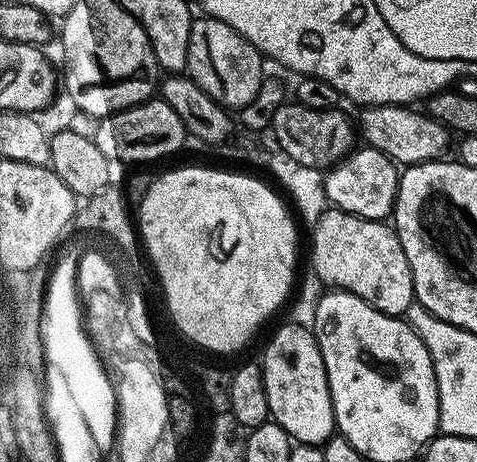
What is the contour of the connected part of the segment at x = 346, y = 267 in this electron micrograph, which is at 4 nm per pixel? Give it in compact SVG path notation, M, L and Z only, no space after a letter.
M328 207L316 225L311 226L310 233L312 233L312 265L316 268L315 276L321 282L329 281L329 286L358 295L368 305L391 317L407 314L408 308L414 303L412 272L410 263L406 263L406 251L402 251L402 243L391 224L356 217L341 209Z

